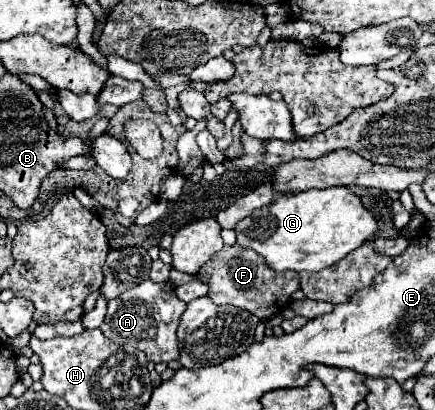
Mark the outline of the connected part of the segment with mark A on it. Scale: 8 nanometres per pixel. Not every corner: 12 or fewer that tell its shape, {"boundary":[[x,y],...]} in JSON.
{"boundary":[[147,279],[109,301],[99,329],[153,363],[179,359],[185,309]]}

